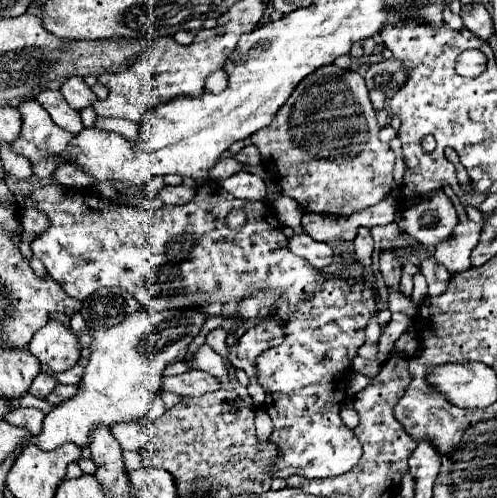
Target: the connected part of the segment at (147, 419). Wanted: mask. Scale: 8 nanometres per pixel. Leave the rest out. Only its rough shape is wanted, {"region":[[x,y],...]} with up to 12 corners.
{"region":[[161,397],[153,399],[145,417],[133,419],[135,423],[151,423],[165,413]]}

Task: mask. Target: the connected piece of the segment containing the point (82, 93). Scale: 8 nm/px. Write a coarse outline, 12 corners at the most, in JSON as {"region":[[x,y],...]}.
{"region":[[69,77],[61,85],[65,101],[77,111],[97,101],[83,77]]}

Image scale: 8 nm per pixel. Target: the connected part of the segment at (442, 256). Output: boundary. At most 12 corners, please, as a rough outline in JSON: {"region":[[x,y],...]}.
{"region":[[481,225],[455,227],[453,241],[435,249],[435,261],[451,275],[471,267]]}

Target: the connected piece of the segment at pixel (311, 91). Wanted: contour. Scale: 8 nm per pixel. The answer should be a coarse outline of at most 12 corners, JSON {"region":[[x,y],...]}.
{"region":[[331,63],[251,135],[303,211],[385,199],[395,155]]}

